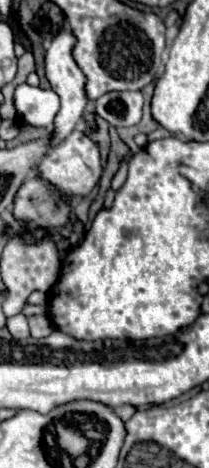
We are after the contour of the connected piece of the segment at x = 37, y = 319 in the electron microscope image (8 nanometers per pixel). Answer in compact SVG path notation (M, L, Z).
M31 316L29 326L31 326L31 336L33 338L45 338L47 334L53 332L53 326L51 326L49 318L45 318L45 316Z

